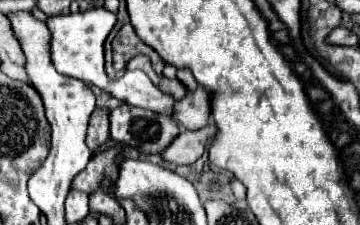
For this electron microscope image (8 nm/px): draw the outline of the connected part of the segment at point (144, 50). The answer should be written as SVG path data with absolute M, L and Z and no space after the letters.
M124 24L118 30L118 34L112 40L112 52L114 52L114 70L118 70L118 72L124 70L126 64L128 64L128 60L134 58L136 54L148 56L152 60L152 68L156 70L156 74L162 74L162 70L164 70L162 58L156 54L156 50L152 50L148 44L144 44L136 36L132 24Z

